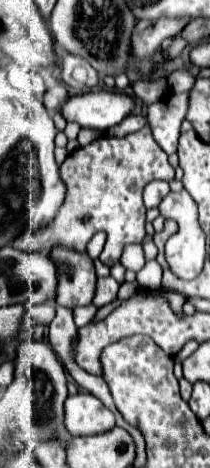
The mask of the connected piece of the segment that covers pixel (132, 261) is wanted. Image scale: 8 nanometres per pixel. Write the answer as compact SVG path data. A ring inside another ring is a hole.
M130 244L130 246L124 246L122 250L122 258L120 258L120 264L126 268L126 270L142 270L144 266L144 252L142 252L142 246L140 244Z

